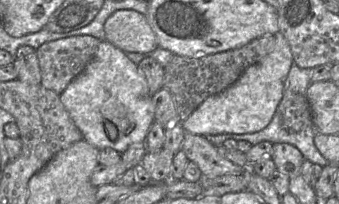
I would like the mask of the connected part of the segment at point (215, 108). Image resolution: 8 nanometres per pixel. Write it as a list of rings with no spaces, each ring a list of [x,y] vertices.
[[[277,32],[273,50],[258,63],[247,67],[239,79],[219,94],[206,98],[182,122],[185,132],[207,136],[222,133],[247,134],[264,129],[272,120],[284,95],[287,75],[294,63],[286,38]]]

